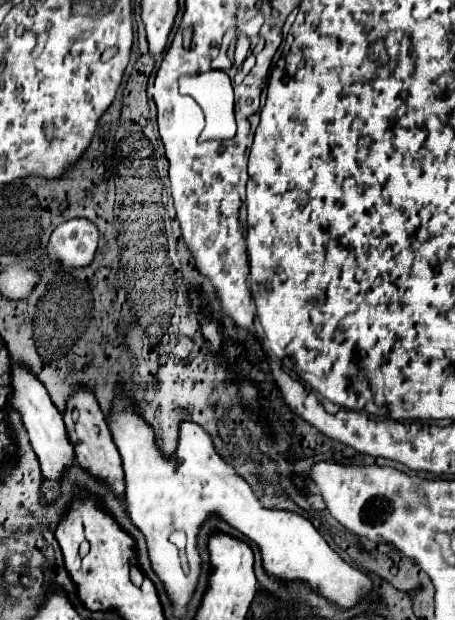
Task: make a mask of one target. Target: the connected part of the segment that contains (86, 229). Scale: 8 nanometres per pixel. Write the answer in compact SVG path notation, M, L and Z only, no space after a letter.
M70 219L58 225L44 251L44 263L56 259L66 267L84 267L92 261L98 247L98 227L90 219Z

